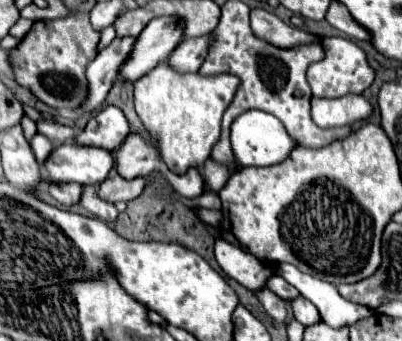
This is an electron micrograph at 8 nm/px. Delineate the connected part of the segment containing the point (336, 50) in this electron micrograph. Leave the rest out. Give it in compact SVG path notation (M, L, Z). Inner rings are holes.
M324 38L324 58L312 62L308 68L308 82L316 98L340 98L346 94L362 94L374 80L374 70L368 64L366 54L346 38Z

